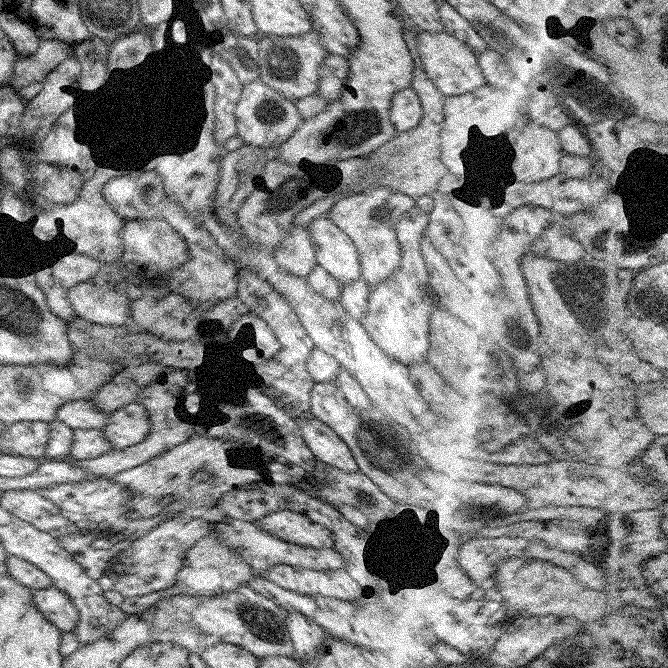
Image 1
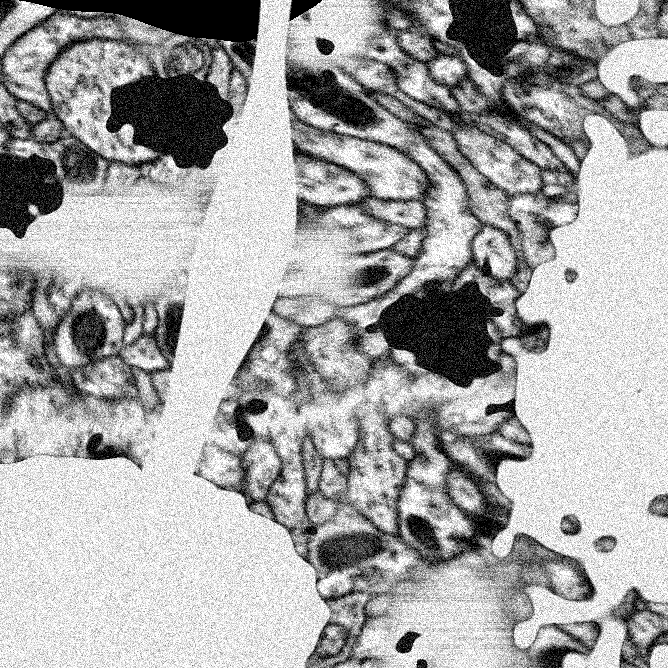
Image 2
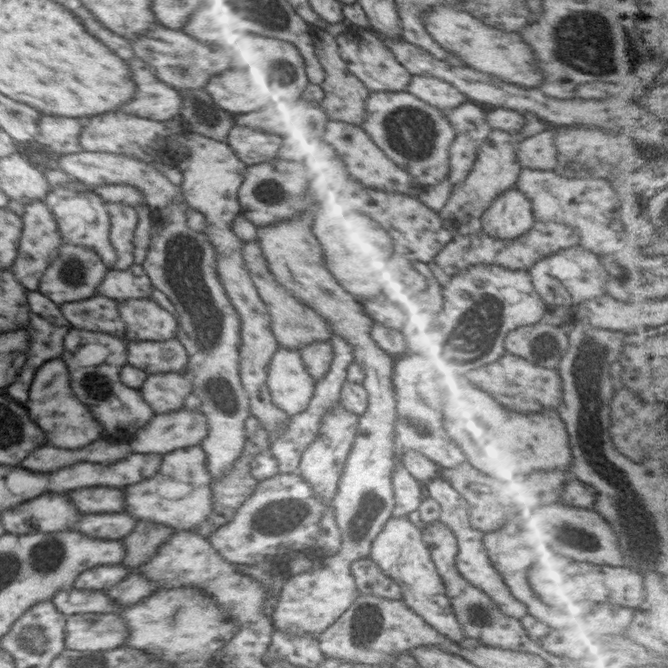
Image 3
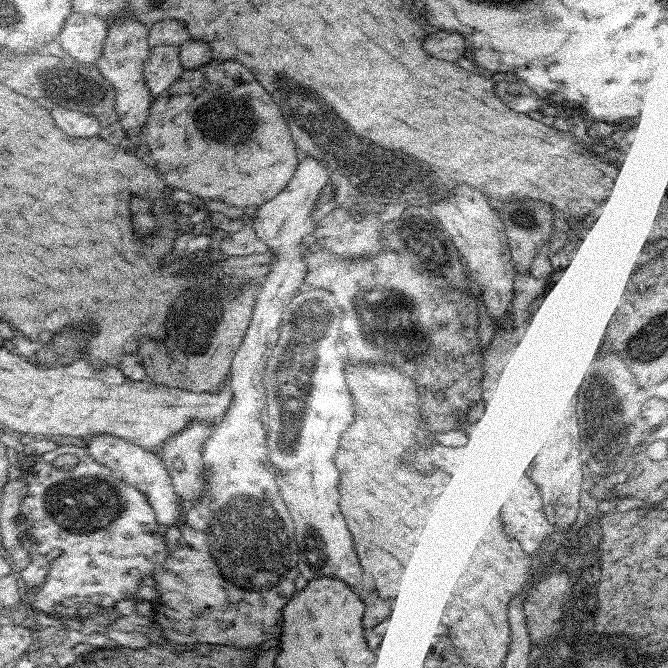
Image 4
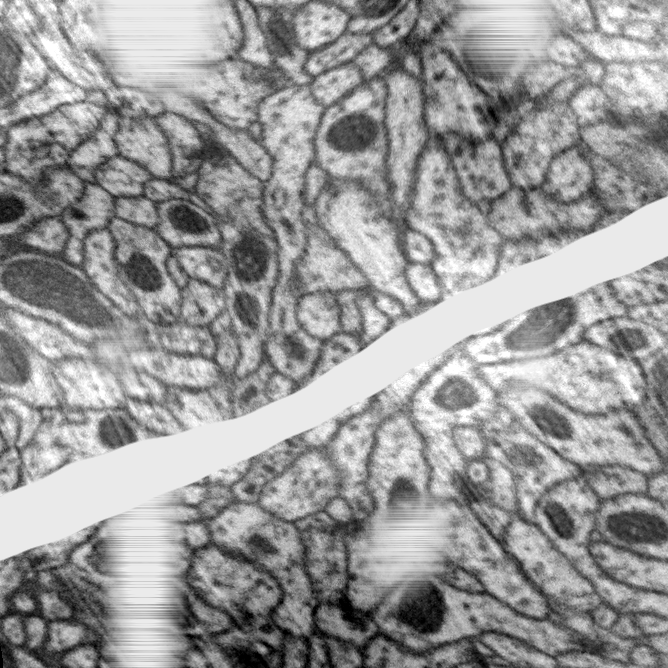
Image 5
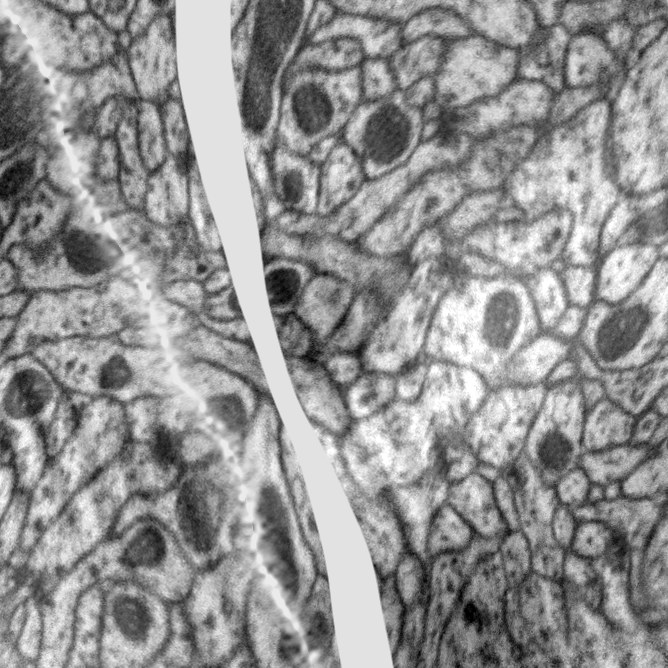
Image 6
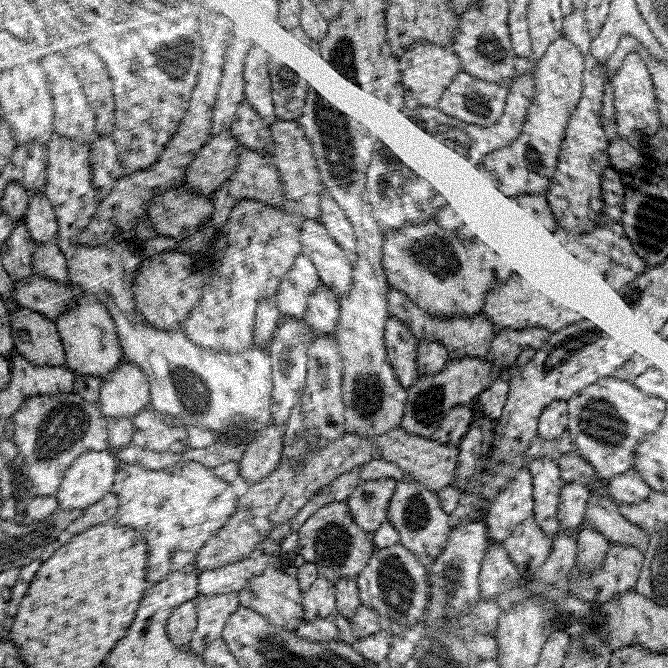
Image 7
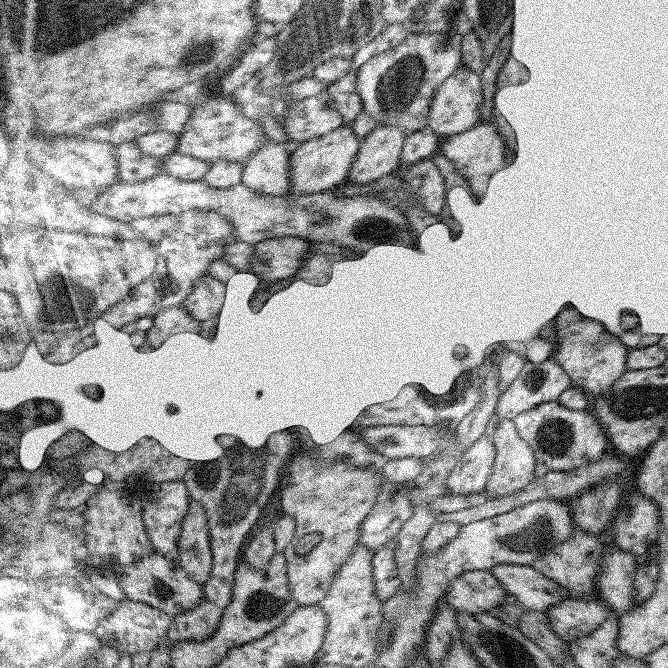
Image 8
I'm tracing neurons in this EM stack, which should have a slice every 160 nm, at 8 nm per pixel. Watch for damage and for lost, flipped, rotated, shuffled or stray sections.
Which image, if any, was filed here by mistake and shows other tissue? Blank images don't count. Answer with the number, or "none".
4

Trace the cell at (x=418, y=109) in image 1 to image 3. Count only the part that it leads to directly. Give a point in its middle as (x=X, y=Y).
(x=367, y=164)

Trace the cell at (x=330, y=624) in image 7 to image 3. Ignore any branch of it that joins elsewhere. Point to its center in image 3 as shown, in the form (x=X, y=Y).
(x=42, y=238)

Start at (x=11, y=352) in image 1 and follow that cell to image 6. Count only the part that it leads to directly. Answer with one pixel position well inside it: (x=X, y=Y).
(x=337, y=55)

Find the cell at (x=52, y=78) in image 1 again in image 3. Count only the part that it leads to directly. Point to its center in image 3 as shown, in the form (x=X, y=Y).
(x=21, y=179)

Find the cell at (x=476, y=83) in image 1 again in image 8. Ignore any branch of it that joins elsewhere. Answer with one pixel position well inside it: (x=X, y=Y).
(x=312, y=118)

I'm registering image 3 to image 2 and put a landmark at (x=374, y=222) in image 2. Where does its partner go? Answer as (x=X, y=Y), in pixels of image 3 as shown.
(x=266, y=132)

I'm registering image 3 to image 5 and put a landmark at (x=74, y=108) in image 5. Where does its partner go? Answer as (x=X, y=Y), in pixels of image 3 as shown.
(x=3, y=211)

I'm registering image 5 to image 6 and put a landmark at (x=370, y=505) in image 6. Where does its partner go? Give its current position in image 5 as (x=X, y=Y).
(x=537, y=321)

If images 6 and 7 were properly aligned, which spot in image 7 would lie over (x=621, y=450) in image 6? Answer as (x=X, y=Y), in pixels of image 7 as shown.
(x=6, y=312)

